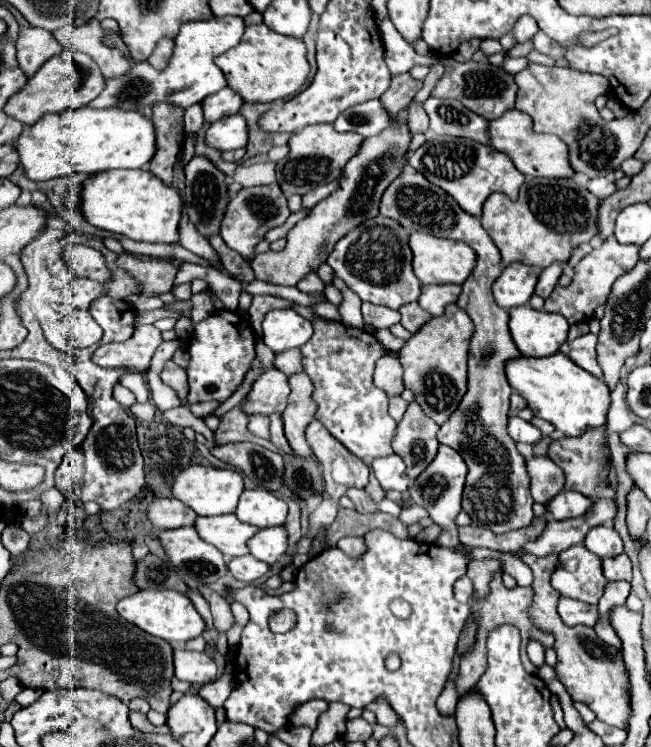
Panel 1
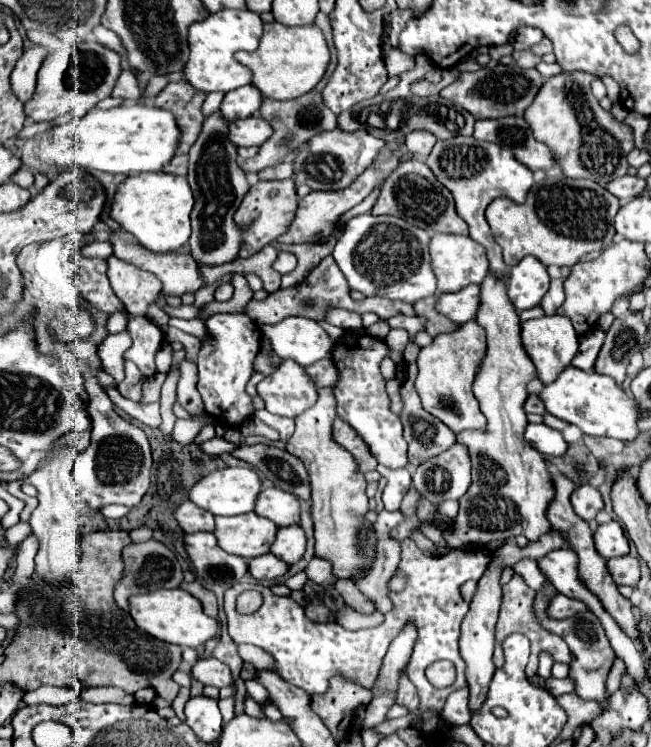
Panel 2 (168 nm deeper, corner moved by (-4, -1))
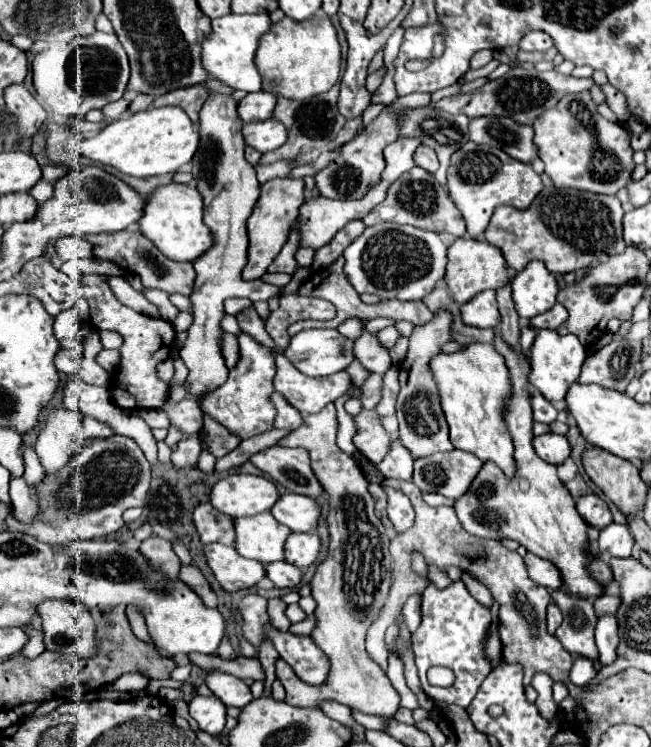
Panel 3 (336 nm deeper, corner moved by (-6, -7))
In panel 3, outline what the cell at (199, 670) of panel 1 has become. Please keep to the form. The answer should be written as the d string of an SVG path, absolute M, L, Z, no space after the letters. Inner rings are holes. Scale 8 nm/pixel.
M212 671L206 675L206 685L212 689L212 693L228 707L246 707L250 701L254 701L250 687L228 673L222 671Z

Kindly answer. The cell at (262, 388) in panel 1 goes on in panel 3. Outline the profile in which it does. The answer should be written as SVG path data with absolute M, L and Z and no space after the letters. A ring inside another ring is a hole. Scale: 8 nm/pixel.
M282 353L276 355L276 369L276 391L282 393L302 415L318 413L328 403L346 395L352 387L352 379L346 371L328 377L308 377L298 371Z

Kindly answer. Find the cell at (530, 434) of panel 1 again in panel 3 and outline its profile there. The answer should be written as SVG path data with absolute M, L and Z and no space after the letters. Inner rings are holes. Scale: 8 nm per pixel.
M546 433L540 437L534 437L534 449L536 453L552 465L562 465L568 457L570 457L570 445L568 439L564 435L556 435L556 433Z

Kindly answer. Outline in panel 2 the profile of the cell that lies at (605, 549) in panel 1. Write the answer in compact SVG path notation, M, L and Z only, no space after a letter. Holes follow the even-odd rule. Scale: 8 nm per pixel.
M616 521L600 525L594 533L594 543L596 543L596 551L604 559L628 555L628 539L624 537L624 529Z

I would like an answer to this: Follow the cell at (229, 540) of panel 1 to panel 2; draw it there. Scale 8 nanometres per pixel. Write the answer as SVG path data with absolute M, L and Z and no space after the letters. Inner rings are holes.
M256 513L236 515L236 517L216 517L214 535L218 545L244 559L258 557L254 553L268 553L276 535L276 525L270 519L258 517Z

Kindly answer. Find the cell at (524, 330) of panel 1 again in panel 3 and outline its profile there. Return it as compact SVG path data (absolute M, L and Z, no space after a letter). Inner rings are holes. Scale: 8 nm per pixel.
M542 329L536 335L536 341L530 349L530 383L542 391L542 395L550 401L564 401L564 395L568 393L568 387L572 383L578 381L580 377L580 369L584 365L586 359L586 349L584 345L578 341L576 335L558 335L556 331L550 329Z

